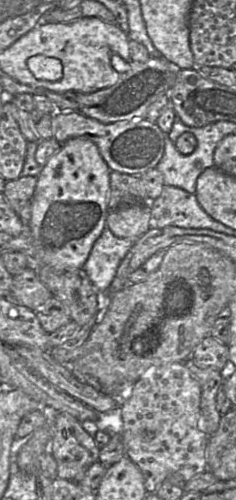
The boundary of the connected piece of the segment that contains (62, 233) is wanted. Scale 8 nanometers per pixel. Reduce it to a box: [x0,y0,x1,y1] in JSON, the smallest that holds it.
[29,138,111,272]

